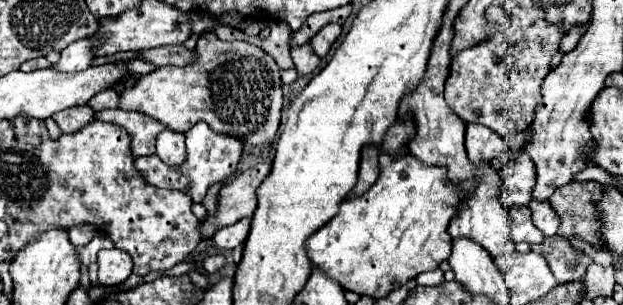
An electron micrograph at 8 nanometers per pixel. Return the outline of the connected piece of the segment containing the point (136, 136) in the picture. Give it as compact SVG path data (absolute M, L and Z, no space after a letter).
M105 108L95 114L95 120L111 122L127 130L131 136L131 152L133 156L149 156L155 154L155 136L165 128L153 118L147 118L141 112L127 112L121 108Z

